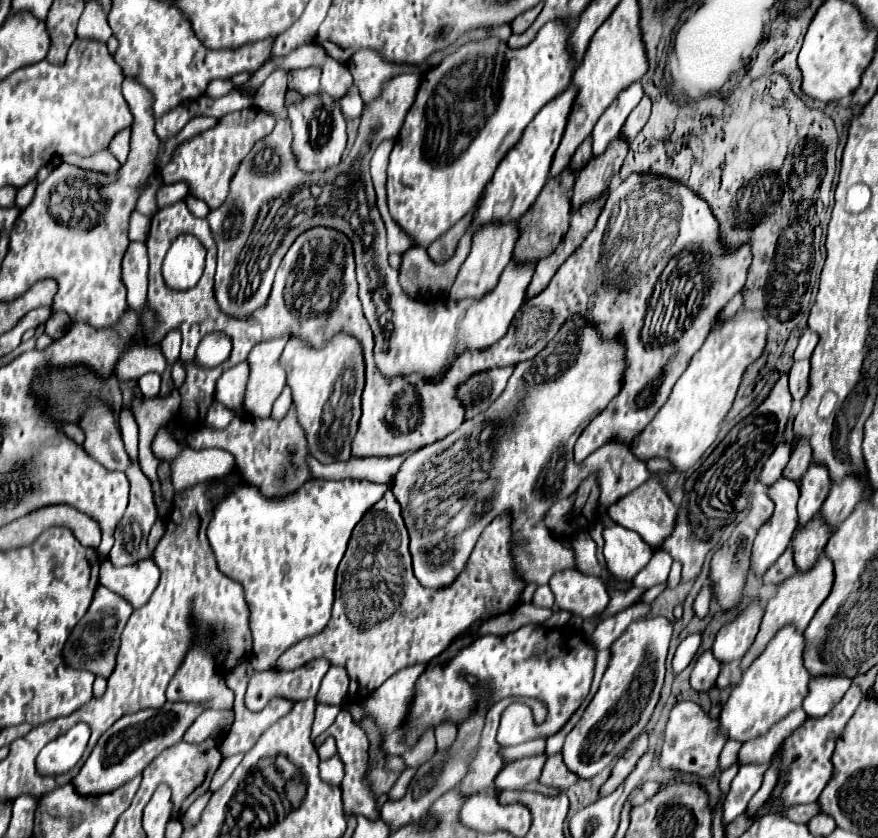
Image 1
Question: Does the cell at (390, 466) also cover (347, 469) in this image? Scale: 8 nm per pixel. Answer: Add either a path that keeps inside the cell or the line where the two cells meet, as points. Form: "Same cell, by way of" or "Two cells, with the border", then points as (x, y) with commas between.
Same cell, by way of (368, 467)

